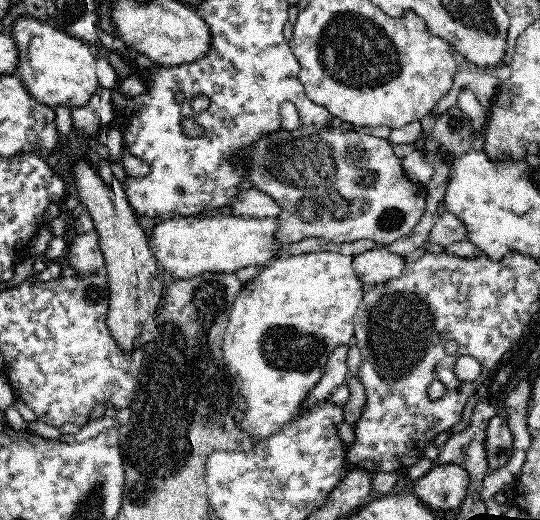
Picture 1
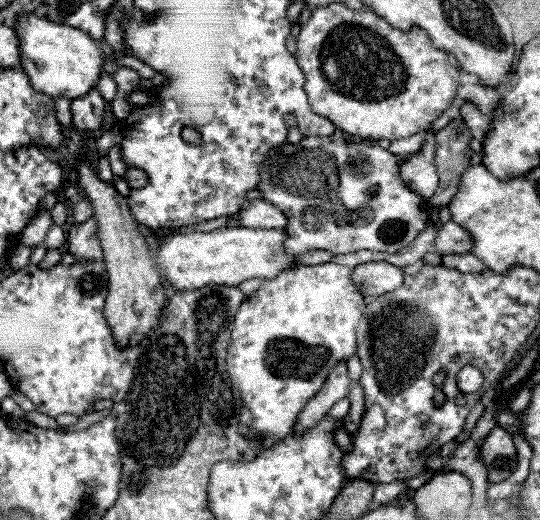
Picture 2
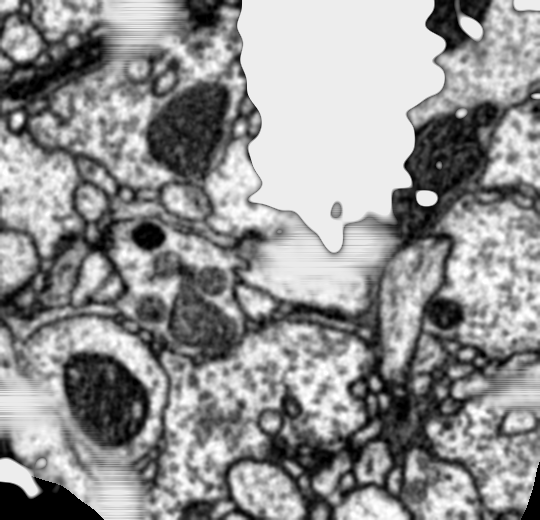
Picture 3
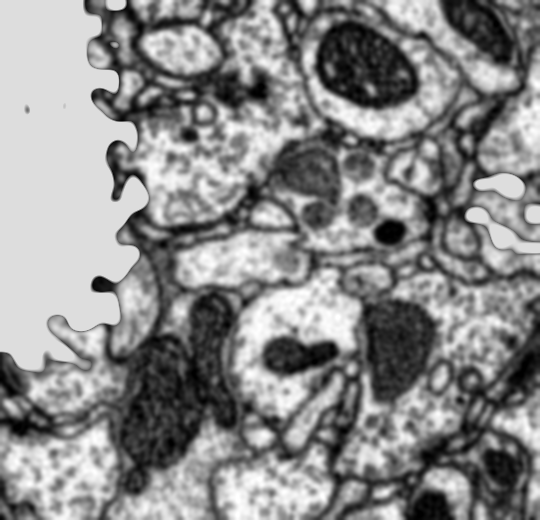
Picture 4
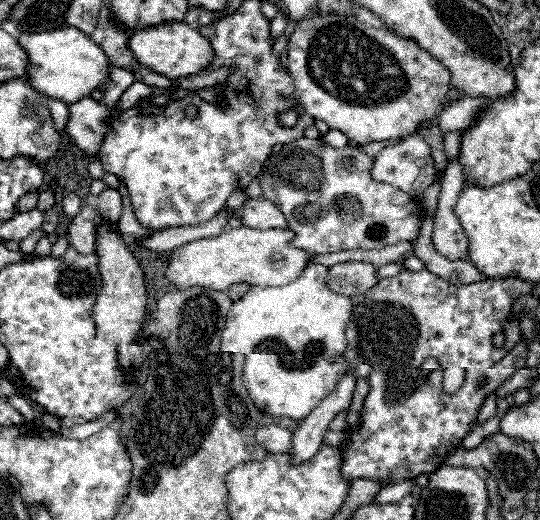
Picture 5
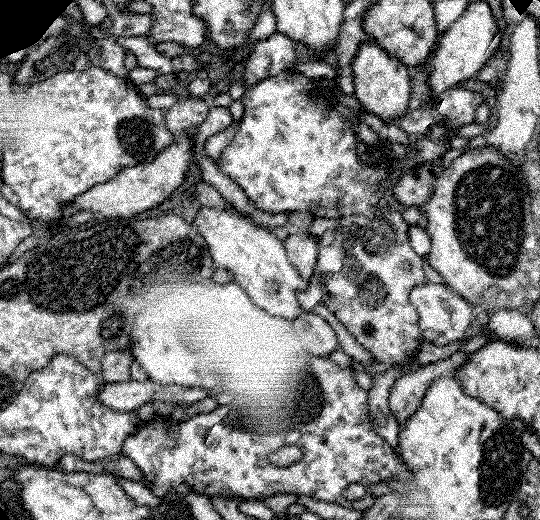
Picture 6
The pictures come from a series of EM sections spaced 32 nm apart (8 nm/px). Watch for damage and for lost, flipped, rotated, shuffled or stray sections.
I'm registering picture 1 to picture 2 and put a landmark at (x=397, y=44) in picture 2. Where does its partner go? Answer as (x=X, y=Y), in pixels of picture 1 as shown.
(x=394, y=33)

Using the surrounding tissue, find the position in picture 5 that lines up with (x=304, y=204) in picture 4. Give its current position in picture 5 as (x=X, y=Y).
(x=292, y=203)

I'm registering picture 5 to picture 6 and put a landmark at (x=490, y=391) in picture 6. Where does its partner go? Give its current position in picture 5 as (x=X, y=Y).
(x=497, y=171)

